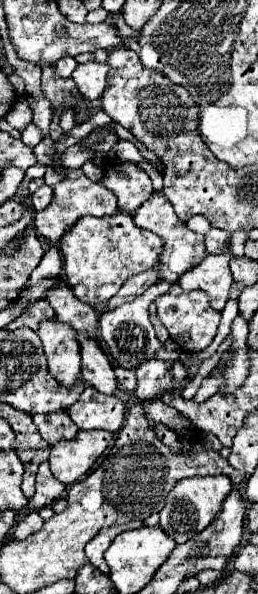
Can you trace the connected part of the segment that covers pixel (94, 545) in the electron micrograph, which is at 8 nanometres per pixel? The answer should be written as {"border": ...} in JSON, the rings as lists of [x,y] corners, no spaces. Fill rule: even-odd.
{"border":[[[135,521],[135,523],[125,523],[125,525],[111,525],[111,527],[105,527],[103,531],[99,531],[87,545],[85,545],[85,555],[87,559],[103,573],[109,573],[109,565],[105,563],[105,557],[103,553],[107,551],[107,547],[113,543],[113,539],[121,533],[121,531],[127,531],[127,529],[137,529],[141,527],[143,523],[141,521]]]}

